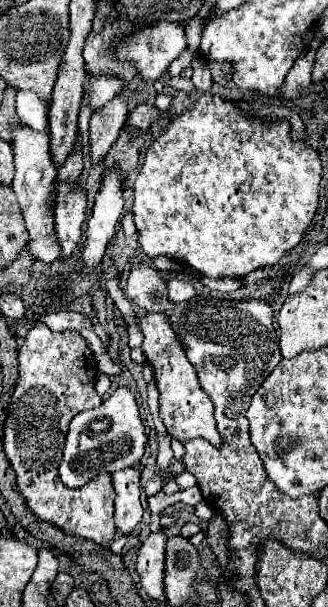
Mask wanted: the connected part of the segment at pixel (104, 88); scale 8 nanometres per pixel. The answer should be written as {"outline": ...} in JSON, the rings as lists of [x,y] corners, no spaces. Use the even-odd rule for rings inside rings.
{"outline":[[[94,77],[86,83],[86,89],[90,93],[90,107],[92,111],[96,111],[118,95],[118,91],[122,89],[122,83],[112,77]]]}

